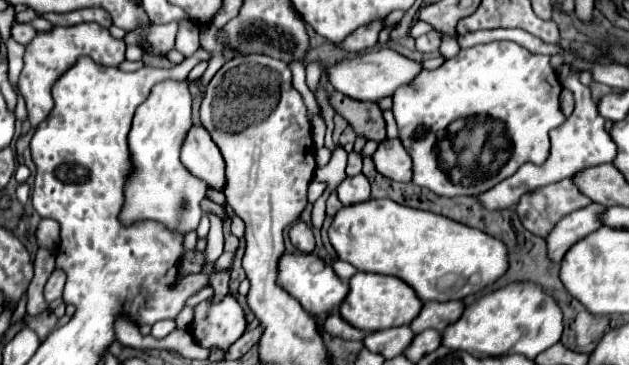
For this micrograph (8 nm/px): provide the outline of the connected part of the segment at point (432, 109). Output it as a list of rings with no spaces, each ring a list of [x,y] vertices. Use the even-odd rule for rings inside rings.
[[[513,41],[475,45],[459,51],[457,57],[447,59],[435,71],[423,69],[411,85],[401,87],[393,95],[399,139],[413,159],[413,183],[445,197],[479,195],[513,175],[523,163],[545,163],[549,153],[549,131],[567,119],[559,109],[561,91],[561,81],[549,65],[549,57],[535,55]],[[467,115],[491,115],[493,119],[487,117],[491,125],[501,127],[501,139],[495,145],[483,147],[483,155],[469,173],[457,167],[457,151],[451,147],[451,129],[459,131],[455,123],[463,121]],[[435,153],[439,163],[435,163]],[[439,167],[451,179],[447,179]]]

